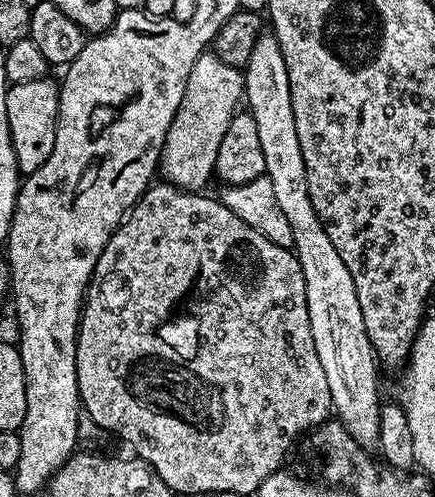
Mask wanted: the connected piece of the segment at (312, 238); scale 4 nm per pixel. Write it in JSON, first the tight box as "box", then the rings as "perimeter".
{"box":[244,32,380,447],"perimeter":[[[261,32],[254,43],[254,51],[250,51],[250,63],[245,65],[244,101],[247,112],[254,115],[258,123],[258,139],[262,142],[262,159],[266,159],[265,174],[274,183],[274,199],[278,207],[282,207],[282,215],[286,215],[286,223],[290,223],[292,232],[291,248],[302,267],[302,275],[306,279],[306,303],[310,311],[310,335],[314,335],[314,347],[318,351],[318,360],[322,363],[322,371],[326,371],[326,383],[330,383],[330,399],[335,416],[346,427],[346,431],[363,447],[375,446],[380,440],[380,377],[376,374],[378,362],[376,352],[372,349],[370,339],[366,335],[366,323],[362,323],[362,307],[358,307],[358,291],[354,287],[354,279],[350,271],[346,271],[346,263],[342,263],[342,255],[338,255],[334,243],[330,243],[330,235],[326,235],[324,222],[314,211],[314,203],[310,203],[310,191],[306,179],[306,159],[302,159],[302,143],[298,143],[298,127],[294,127],[294,107],[290,103],[290,75],[286,71],[286,59],[282,59],[282,47],[275,33]]]}

